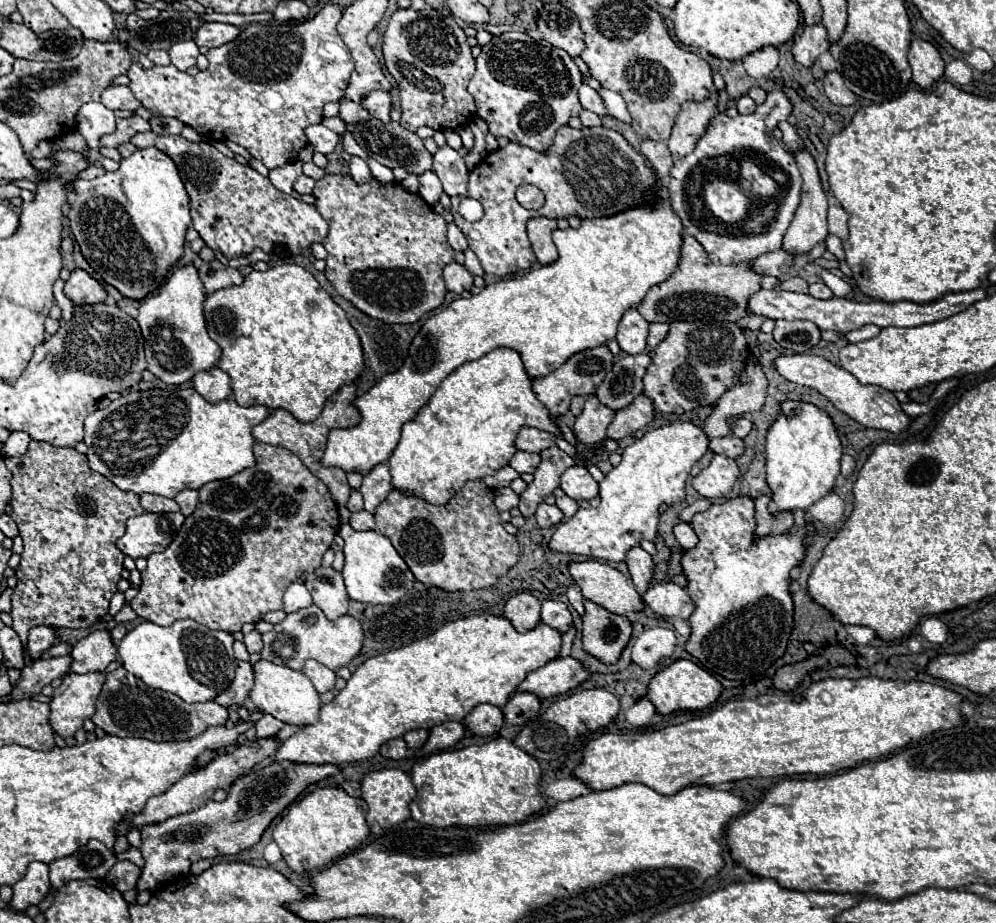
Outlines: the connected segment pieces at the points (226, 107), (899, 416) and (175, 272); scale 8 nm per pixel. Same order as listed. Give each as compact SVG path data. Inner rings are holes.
M336 3L324 5L312 19L298 25L294 21L284 23L250 23L242 27L240 35L220 47L208 51L208 69L198 75L178 71L174 65L142 69L130 65L130 89L146 109L164 117L176 117L184 125L196 129L204 139L234 141L250 151L250 155L262 161L268 169L284 167L298 159L298 153L306 147L308 139L304 129L322 121L322 107L328 101L340 101L354 69L348 47L342 43L336 25L342 19L342 7Z
M780 355L774 361L776 371L792 381L798 383L802 387L810 387L814 391L818 391L820 395L824 395L834 407L838 407L840 411L844 411L846 415L850 415L854 421L858 421L864 427L874 427L874 429L886 429L892 433L900 433L908 427L910 417L904 415L898 399L894 397L894 393L876 387L876 385L862 385L860 381L856 381L856 377L852 373L848 373L846 369L830 363L824 357L816 357L816 355Z
M188 263L184 267L172 269L166 281L140 301L140 315L136 317L136 321L146 341L144 351L148 371L152 371L168 385L186 383L196 371L210 369L218 363L220 347L208 337L202 315L204 299L204 283L200 281L198 269L194 267L194 263Z

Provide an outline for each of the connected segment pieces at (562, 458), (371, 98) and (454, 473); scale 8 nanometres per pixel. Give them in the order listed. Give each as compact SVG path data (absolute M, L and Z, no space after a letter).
M558 445L544 449L540 455L542 455L542 463L538 465L538 469L534 473L534 481L520 495L518 507L524 517L534 515L534 511L542 503L542 499L560 485L560 475L564 473L564 469L576 465L576 461L570 455L566 455Z
M372 91L370 95L362 97L360 105L376 119L388 123L390 121L390 93L388 91Z
M496 347L484 357L450 373L430 401L402 427L398 447L388 459L392 485L444 505L466 481L494 475L516 453L514 439L522 427L536 427L564 439L552 413L532 391L522 357L510 347Z

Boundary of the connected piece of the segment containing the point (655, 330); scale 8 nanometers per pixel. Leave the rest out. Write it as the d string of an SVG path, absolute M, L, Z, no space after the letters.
M652 323L650 325L650 335L648 335L648 345L656 347L660 341L664 341L668 331L670 331L668 323Z

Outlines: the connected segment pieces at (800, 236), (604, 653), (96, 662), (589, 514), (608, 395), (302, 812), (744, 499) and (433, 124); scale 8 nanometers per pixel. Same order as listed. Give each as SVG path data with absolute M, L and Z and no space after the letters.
M798 149L792 153L794 159L796 159L796 165L802 173L802 179L804 179L804 185L802 185L802 197L800 197L800 207L796 209L794 213L794 219L788 227L788 233L784 235L784 243L782 247L788 249L788 251L794 251L796 255L802 255L802 253L808 253L814 245L826 241L828 237L828 227L826 227L826 211L828 211L828 201L826 201L826 193L822 191L822 185L820 185L820 175L818 175L818 167L816 167L816 161L814 157L806 151L806 149Z
M584 601L584 607L586 607L586 613L582 615L584 649L606 665L616 663L622 649L630 641L632 625L628 617L610 613L592 601Z
M100 629L80 639L72 649L72 667L74 673L90 673L90 671L106 671L106 667L116 661L118 649L112 641L110 631Z
M678 419L646 431L624 449L622 463L600 483L600 505L596 509L578 509L572 519L562 521L550 539L550 549L618 563L624 561L628 549L640 545L640 539L656 541L658 505L674 505L686 499L688 473L682 471L682 451L698 449L710 449L710 437L700 425L690 421Z
M646 353L624 355L622 359L618 359L608 377L596 389L600 401L604 401L604 405L614 411L626 407L636 395L644 391L642 379L650 363L652 359Z
M318 787L288 809L274 829L274 841L292 871L304 873L320 869L334 859L356 851L356 847L368 837L370 829L366 813L366 801L350 797L342 787Z
M738 495L736 499L726 499L724 503L712 505L704 513L696 513L690 527L698 535L698 545L688 549L680 557L682 571L688 581L688 593L696 605L690 615L692 635L686 643L686 651L696 657L704 669L726 679L752 679L762 675L778 657L784 655L794 627L794 603L790 593L790 571L798 567L806 555L804 539L814 533L814 525L804 521L796 529L782 535L756 537L754 519L754 499L750 495Z
M412 7L394 11L384 31L382 57L388 73L398 83L402 109L400 125L404 129L416 131L426 125L436 131L460 131L476 117L474 97L466 91L476 65L466 33L452 15L432 7L422 11L414 11Z

